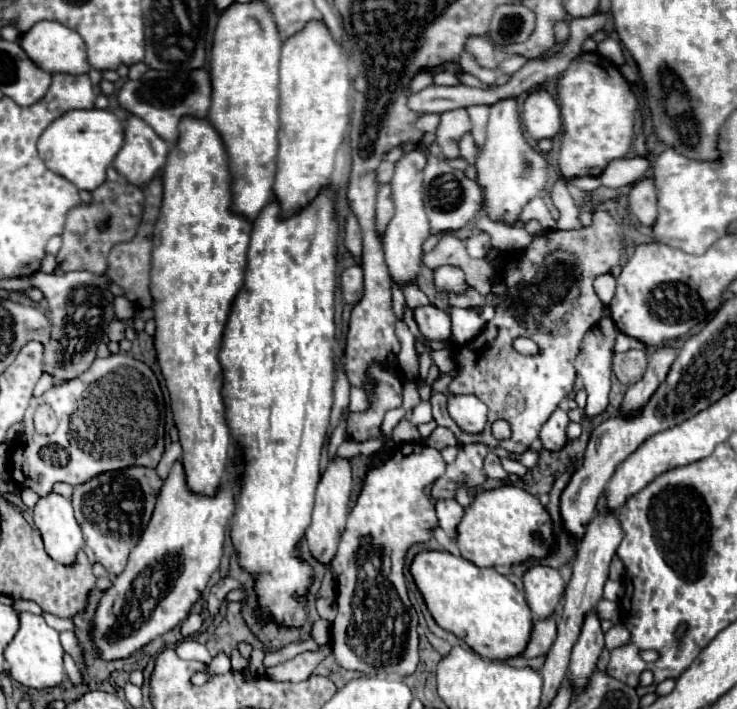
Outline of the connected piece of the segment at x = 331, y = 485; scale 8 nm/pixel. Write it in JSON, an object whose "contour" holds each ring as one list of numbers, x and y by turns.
{"contour":[[335,455,329,465,325,467,321,481,317,485,315,493,315,509,313,509,313,521,311,527,307,529,307,543,311,547,313,557,317,557,323,563,329,563,337,551,337,543,341,539,347,511,349,511,349,501,351,501,351,491,353,491,353,475,351,475,351,461,345,457]]}

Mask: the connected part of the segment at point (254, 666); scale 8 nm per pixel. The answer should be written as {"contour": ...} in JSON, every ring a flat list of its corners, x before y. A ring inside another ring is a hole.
{"contour":[[253,649,251,663,249,663,249,667,245,669,245,673,243,673,247,679,253,679,253,677,263,677,263,673,265,673,263,657,265,657,265,651,263,651,263,649]]}

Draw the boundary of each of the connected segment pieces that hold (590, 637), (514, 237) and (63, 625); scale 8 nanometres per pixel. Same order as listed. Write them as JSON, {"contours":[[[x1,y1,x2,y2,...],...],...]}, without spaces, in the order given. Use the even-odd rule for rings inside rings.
{"contours":[[[589,611,583,627,581,627,581,635,573,647,573,655,571,655,571,665,569,665,569,679,571,685,575,687,575,693,579,693,579,687,583,687,583,683,587,683,587,675,591,675,591,671,595,671,595,663,603,651,603,631,601,631,601,619,595,611]],[[481,209,479,215,477,215,477,227,481,231,487,231,493,239,493,247,501,249,501,251,525,249,533,239,533,235,525,233,523,227,510,227,491,221,485,213,485,209]],[[43,613,43,619,47,621,49,627,57,629,57,631,67,631,67,629,73,629,73,623,69,619,61,619,61,617,55,617,51,613]]]}

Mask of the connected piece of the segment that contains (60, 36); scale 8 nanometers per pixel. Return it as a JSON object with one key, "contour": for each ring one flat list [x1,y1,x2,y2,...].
{"contour":[[39,21,35,23,27,33,21,37,21,47,27,51,29,59,43,67,47,73,69,73,69,75,83,75,89,73,89,63,87,63,87,47,81,35,57,21]]}

